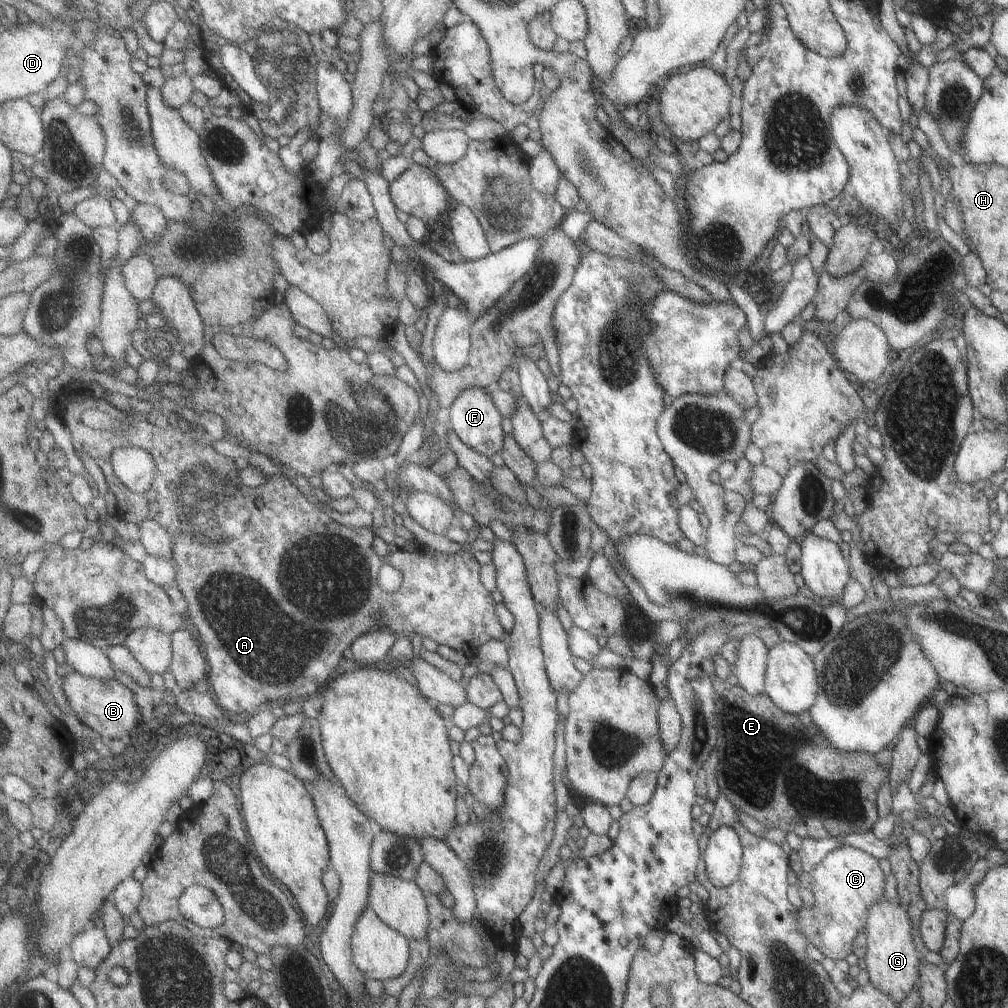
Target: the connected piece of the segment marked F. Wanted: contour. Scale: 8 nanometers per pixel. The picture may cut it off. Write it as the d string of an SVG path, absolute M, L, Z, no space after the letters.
M468 388L455 399L455 402L448 408L448 412L449 426L467 446L488 457L502 452L506 441L503 415L488 389Z

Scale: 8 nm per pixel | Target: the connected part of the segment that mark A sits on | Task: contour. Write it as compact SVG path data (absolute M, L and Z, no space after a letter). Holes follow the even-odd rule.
M70 383L59 391L54 409L71 432L75 452L88 454L101 468L110 492L117 497L118 517L137 526L145 521L157 521L174 538L173 559L178 564L175 585L187 601L189 627L205 646L209 690L221 708L239 714L256 713L273 700L283 704L320 694L350 646L364 633L382 628L391 630L397 638L410 634L430 638L437 644L461 650L468 659L491 639L508 642L509 634L495 612L497 603L481 582L482 564L471 550L443 554L427 546L417 552L400 546L384 559L380 558L373 550L375 536L370 526L351 528L335 522L289 479L271 476L261 486L245 486L236 461L220 455L209 445L208 433L201 425L193 423L192 431L185 431L178 427L159 427L147 420L140 422L102 398L82 398L82 402L77 402L82 394L76 395L71 388ZM85 409L109 413L113 418L129 422L130 429L121 432L94 429L82 421ZM120 446L139 447L153 455L156 471L149 490L132 491L117 478L111 452ZM257 500L263 501L261 508L257 508ZM384 562L403 573L398 590L383 591L378 583L378 572ZM269 604L277 604L279 608L269 608Z

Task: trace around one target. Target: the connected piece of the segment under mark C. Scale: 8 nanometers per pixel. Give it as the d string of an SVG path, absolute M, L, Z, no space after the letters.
M842 845L833 849L811 870L810 887L812 894L812 905L810 907L795 908L798 931L802 932L806 944L815 946L821 954L833 960L844 959L851 953L851 946L854 943L856 934L863 928L866 921L867 910L870 904L877 902L883 893L883 873L880 872L877 859L862 850Z

